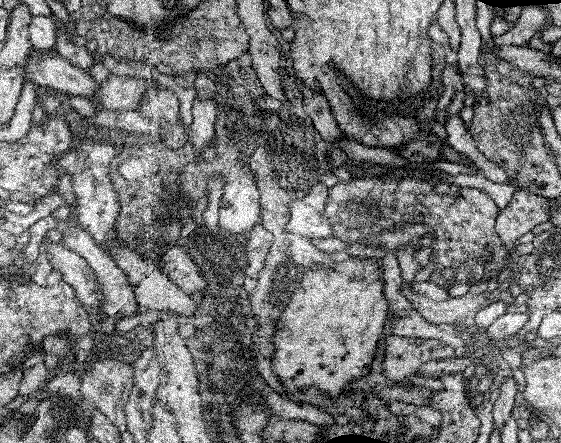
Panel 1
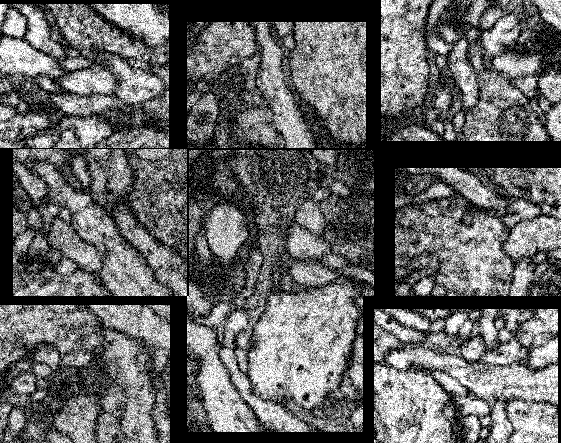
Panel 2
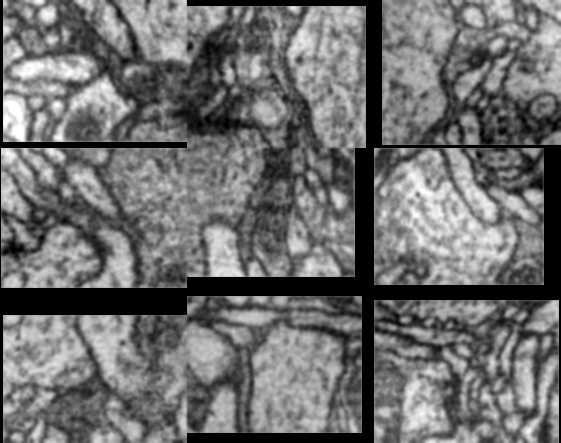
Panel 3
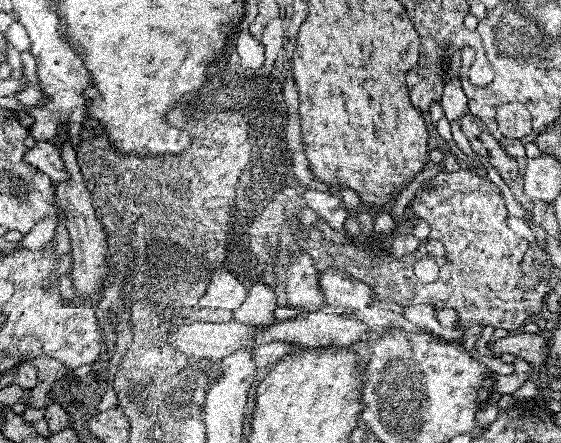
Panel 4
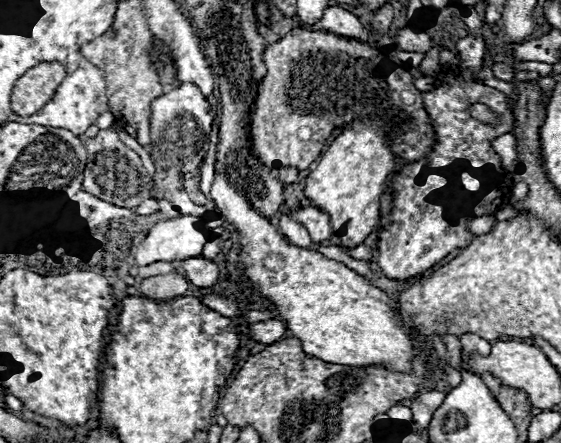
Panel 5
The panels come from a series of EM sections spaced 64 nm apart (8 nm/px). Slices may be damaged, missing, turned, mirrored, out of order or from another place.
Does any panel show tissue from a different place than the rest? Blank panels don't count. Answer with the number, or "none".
5

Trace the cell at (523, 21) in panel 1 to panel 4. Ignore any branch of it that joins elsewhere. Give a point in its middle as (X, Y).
(454, 100)

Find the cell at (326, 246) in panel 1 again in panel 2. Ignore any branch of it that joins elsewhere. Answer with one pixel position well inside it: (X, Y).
(336, 262)

